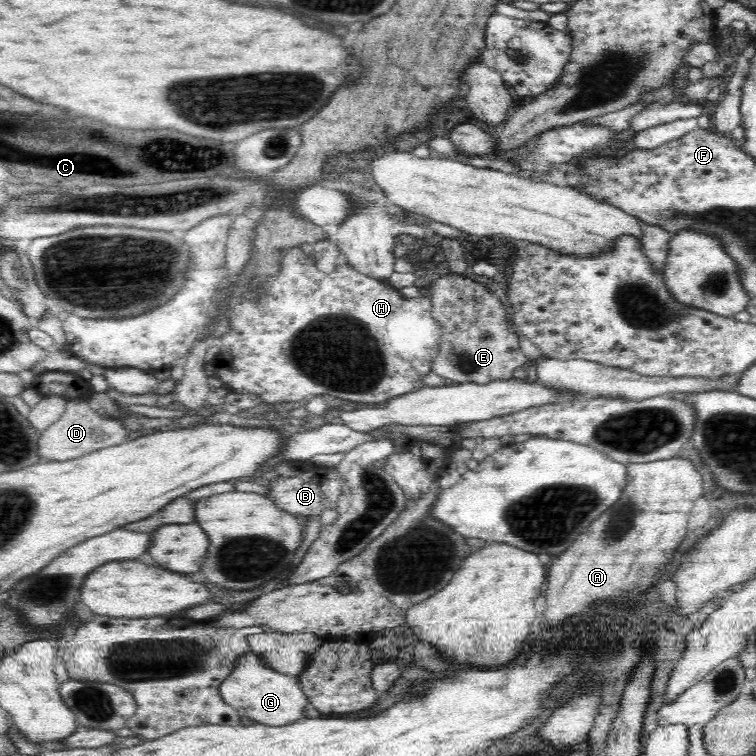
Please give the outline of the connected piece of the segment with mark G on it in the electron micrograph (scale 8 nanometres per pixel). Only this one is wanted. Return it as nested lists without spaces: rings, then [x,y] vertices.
[[[252,652],[238,658],[236,668],[226,676],[220,684],[220,694],[240,716],[246,716],[260,724],[286,726],[300,720],[302,712],[310,704],[310,699],[304,694],[297,677],[276,672],[263,662],[261,656]]]

